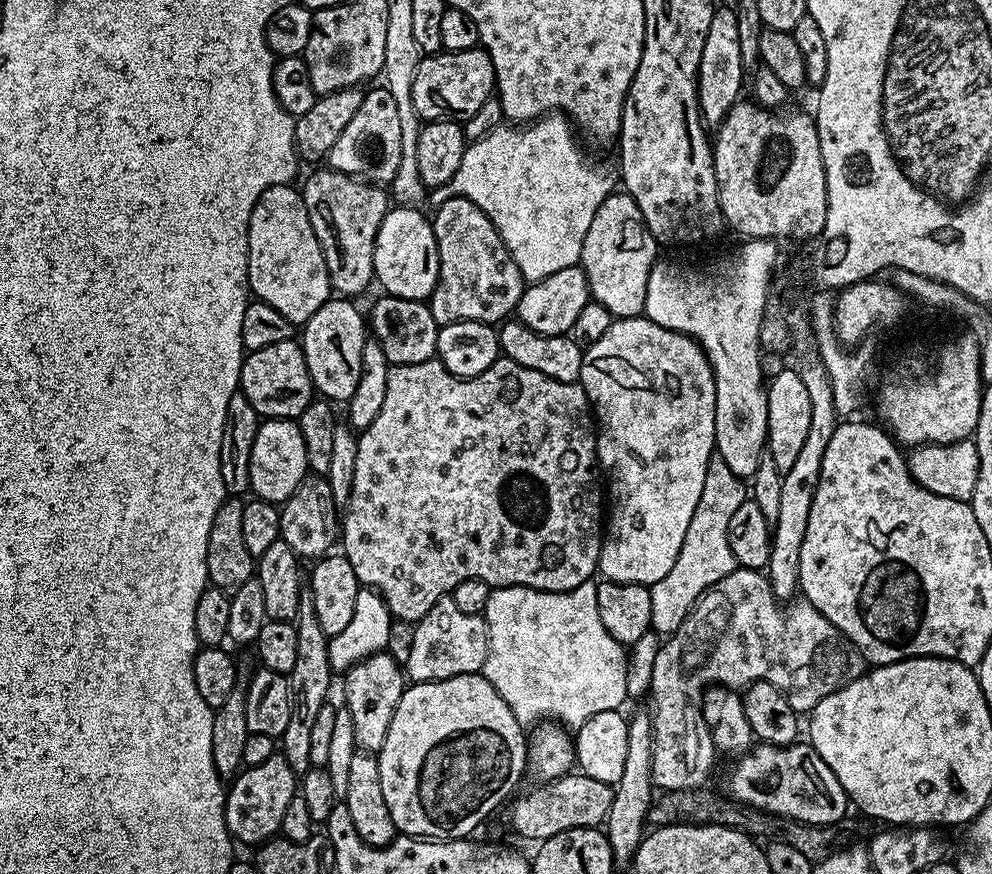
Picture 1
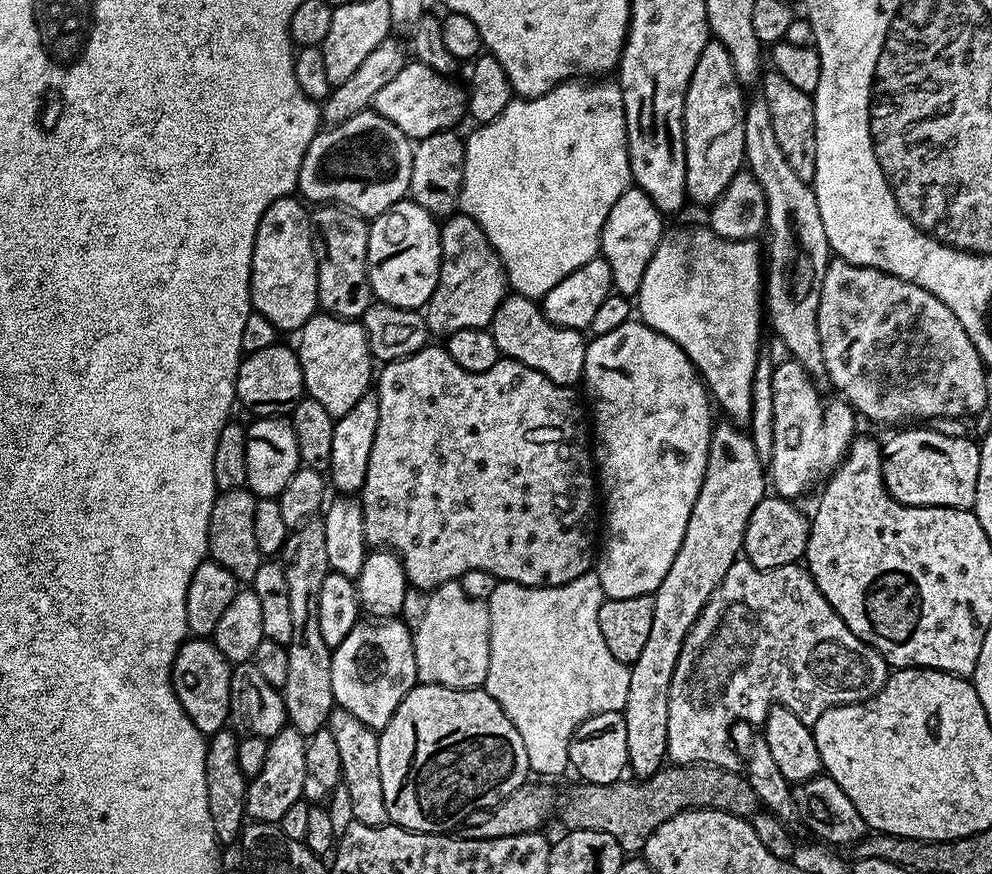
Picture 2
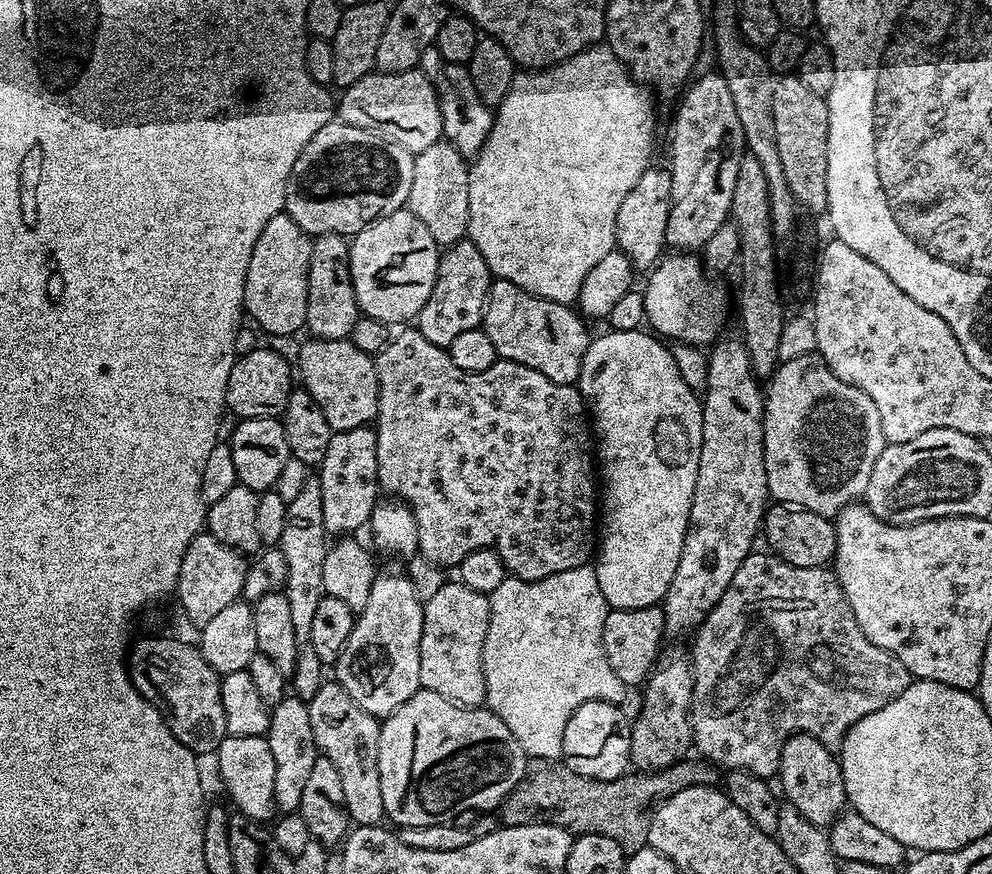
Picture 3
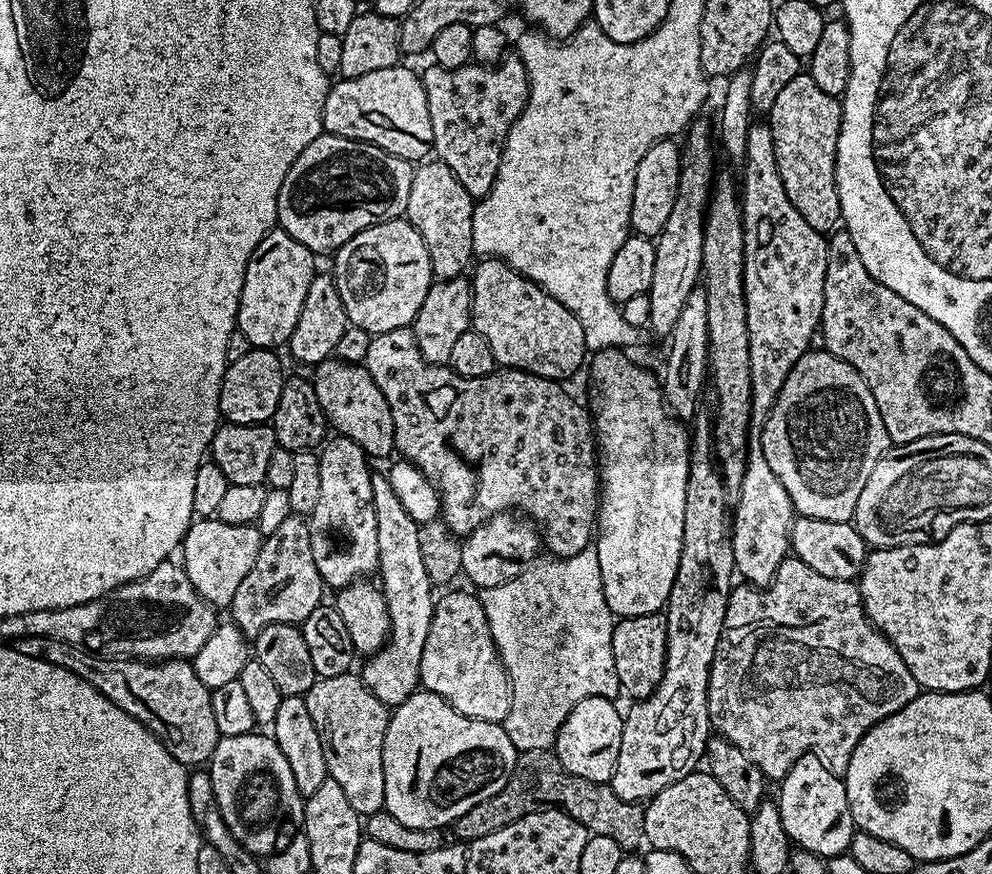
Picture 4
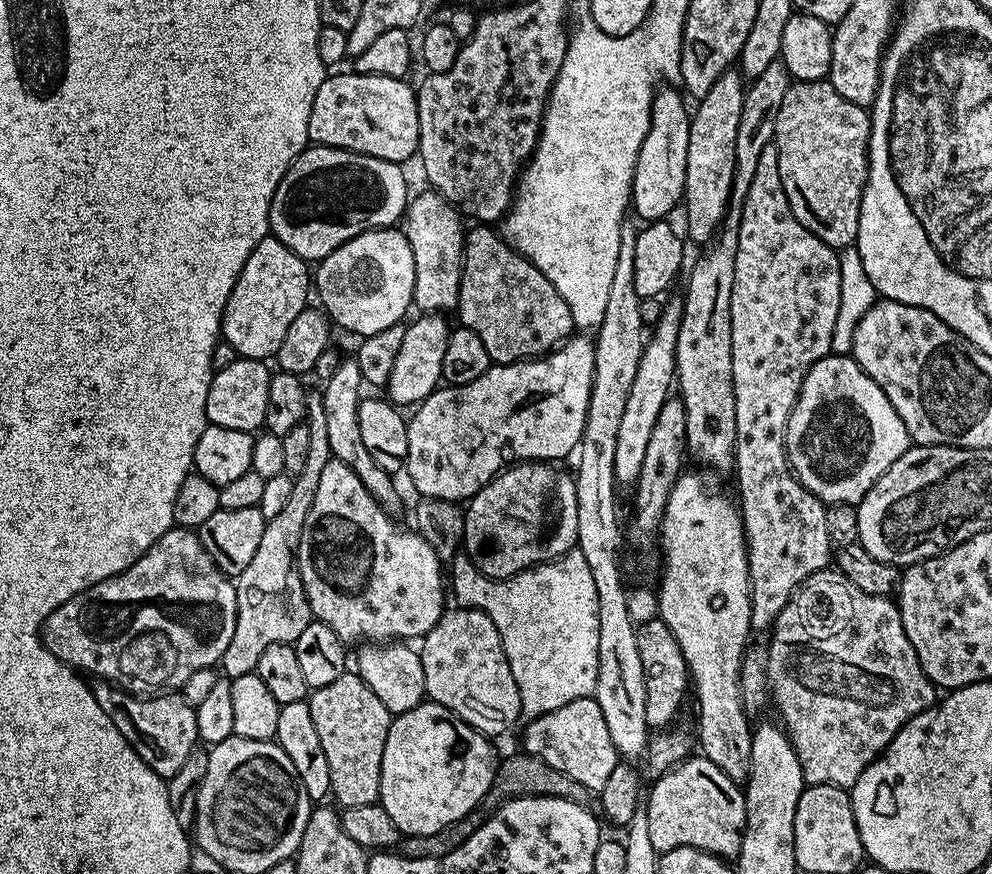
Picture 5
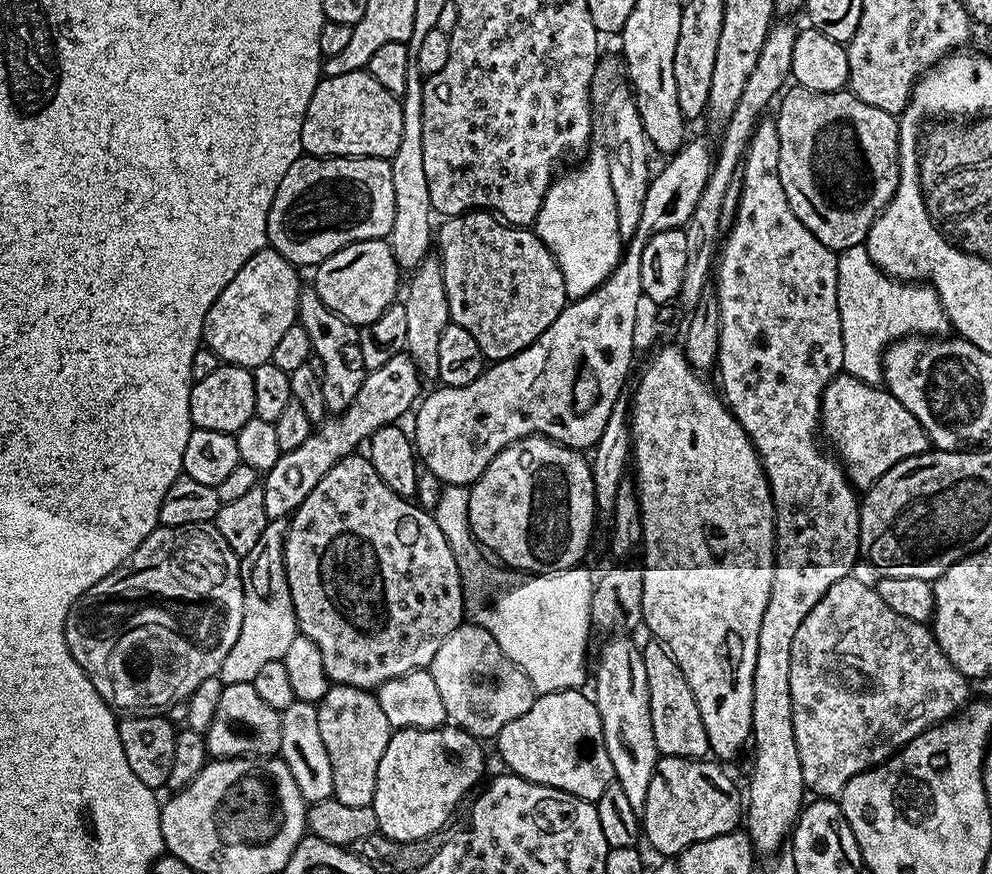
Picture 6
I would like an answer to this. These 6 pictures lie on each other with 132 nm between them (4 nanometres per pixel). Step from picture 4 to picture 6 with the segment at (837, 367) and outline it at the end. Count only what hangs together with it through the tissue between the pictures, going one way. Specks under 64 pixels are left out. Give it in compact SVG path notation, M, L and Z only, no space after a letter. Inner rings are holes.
M847 374L834 377L822 394L819 431L825 441L828 439L836 447L835 455L846 469L848 478L852 481L852 487L857 490L871 488L882 478L882 474L886 474L898 462L911 456L920 456L930 448L926 430L920 425L918 418L914 418L914 414L910 414L910 410L906 410L906 406L898 402L898 398L894 398L891 392L883 387L867 384Z

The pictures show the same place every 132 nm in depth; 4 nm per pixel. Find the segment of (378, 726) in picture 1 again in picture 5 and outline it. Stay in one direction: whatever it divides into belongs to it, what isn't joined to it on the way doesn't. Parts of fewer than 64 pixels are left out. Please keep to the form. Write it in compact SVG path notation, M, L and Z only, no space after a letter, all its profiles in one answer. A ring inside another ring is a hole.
M355 358L341 359L338 370L330 374L328 380L323 381L322 395L324 398L324 409L326 410L326 435L330 438L330 450L333 457L340 460L354 474L358 474L358 482L370 490L370 494L389 514L396 514L400 508L400 492L396 489L393 473L382 470L378 462L374 462L374 457L370 455L370 450L366 450L362 442L362 430L358 430L358 406L362 399L360 384L363 385L365 379L360 373L360 367Z

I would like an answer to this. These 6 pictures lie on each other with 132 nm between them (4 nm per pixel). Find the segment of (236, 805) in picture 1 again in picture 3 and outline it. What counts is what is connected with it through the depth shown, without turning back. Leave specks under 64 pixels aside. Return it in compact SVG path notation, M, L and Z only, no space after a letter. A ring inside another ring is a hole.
M295 694L285 696L282 702L278 702L271 709L272 717L268 727L267 740L270 742L270 750L274 753L274 803L281 813L287 814L297 811L302 802L302 790L306 787L310 770L314 767L318 755L318 749L314 742L314 730L310 730L310 714L308 705Z

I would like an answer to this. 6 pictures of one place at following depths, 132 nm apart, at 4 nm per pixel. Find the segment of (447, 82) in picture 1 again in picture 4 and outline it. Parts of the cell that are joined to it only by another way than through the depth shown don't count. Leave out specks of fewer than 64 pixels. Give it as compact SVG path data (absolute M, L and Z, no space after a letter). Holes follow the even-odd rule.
M404 67L374 70L362 78L337 79L326 94L324 132L365 140L409 162L423 161L433 151L434 125L430 123L423 79Z

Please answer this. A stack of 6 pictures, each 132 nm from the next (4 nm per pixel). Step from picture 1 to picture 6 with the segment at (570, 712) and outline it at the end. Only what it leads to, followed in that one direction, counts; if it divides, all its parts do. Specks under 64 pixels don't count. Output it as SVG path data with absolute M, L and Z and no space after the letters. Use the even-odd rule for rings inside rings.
M465 485L441 487L434 515L458 566L465 617L482 630L490 630L494 642L502 646L502 654L530 678L538 694L583 689L584 679L590 676L589 669L584 669L584 651L588 632L593 631L590 606L594 576L584 566L553 572L521 572L501 566L476 541L468 521L469 510L470 491Z

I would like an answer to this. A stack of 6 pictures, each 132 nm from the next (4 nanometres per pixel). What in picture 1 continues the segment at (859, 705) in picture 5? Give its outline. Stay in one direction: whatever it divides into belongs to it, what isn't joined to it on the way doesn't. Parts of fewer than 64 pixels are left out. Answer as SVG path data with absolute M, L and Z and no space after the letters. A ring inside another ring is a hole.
M738 566L700 597L682 626L661 643L658 658L654 658L650 689L653 785L664 792L677 792L702 788L709 783L708 775L716 764L718 753L700 717L699 706L709 685L743 690L754 682L765 680L791 699L795 712L808 714L824 696L842 690L842 686L850 686L850 682L863 676L865 671L864 655L829 620L822 618L809 600L796 598L785 607L777 600L774 590L770 590L770 582L763 571Z

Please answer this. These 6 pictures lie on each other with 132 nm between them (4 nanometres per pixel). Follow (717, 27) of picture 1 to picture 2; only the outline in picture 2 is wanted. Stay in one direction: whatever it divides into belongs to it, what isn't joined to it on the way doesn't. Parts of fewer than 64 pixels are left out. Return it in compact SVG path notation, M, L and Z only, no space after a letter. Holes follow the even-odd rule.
M710 38L698 54L694 74L684 99L684 149L686 150L686 190L691 203L711 206L724 193L726 186L745 167L744 105L745 85L734 74L730 50Z

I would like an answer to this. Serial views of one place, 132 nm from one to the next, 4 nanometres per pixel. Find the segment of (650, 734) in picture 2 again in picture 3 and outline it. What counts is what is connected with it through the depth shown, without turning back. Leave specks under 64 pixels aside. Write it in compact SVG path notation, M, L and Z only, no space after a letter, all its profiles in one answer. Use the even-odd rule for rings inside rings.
M720 338L711 345L708 356L708 393L703 393L702 450L698 462L698 478L694 482L694 498L688 515L688 533L682 542L678 570L666 590L664 630L669 637L680 636L684 631L695 630L703 624L710 610L726 594L738 566L754 550L766 509L770 504L766 466L764 465L764 398L761 381L750 366L748 351L743 339Z

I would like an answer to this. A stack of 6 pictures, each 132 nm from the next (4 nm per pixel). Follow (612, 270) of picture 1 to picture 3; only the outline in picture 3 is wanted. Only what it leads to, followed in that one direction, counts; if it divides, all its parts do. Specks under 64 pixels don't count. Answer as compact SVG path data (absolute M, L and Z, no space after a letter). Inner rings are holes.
M650 166L638 178L638 183L618 209L616 219L616 248L626 254L637 273L644 274L656 267L657 260L665 255L666 222L670 218L672 205L672 174L667 167Z

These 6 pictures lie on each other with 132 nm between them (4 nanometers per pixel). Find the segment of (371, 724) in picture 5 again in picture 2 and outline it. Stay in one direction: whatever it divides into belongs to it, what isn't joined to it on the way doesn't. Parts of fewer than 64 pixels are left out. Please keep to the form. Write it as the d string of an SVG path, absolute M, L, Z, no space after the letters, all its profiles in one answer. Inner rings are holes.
M339 706L333 707L326 726L330 730L330 734L334 734L334 743L338 745L338 755L342 757L340 779L346 794L350 794L354 820L375 828L389 823L386 814L386 798L382 798L382 774L378 766L379 735L373 728L366 726L366 722L354 718L354 714L350 714L350 710Z

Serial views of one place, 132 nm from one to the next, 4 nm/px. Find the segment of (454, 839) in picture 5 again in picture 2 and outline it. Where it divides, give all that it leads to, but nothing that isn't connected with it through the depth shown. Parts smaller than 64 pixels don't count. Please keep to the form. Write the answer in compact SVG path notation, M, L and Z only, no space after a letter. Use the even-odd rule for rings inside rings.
M672 764L659 768L653 776L621 778L609 784L576 782L558 800L558 814L565 829L581 828L610 834L626 854L643 849L644 843L670 818L691 808L722 810L750 818L761 811L762 805L754 786L739 771L728 772L725 768L713 768L710 764Z

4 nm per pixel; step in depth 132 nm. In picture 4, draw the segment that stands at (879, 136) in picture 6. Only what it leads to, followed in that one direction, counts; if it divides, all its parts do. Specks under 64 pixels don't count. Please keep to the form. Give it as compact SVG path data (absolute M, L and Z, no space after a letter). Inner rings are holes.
M804 70L778 93L778 99L766 114L766 122L774 134L774 158L778 158L778 174L782 174L786 198L794 202L794 210L798 210L814 230L825 234L837 231L842 224L836 185L836 151L843 114L841 101L826 94Z

